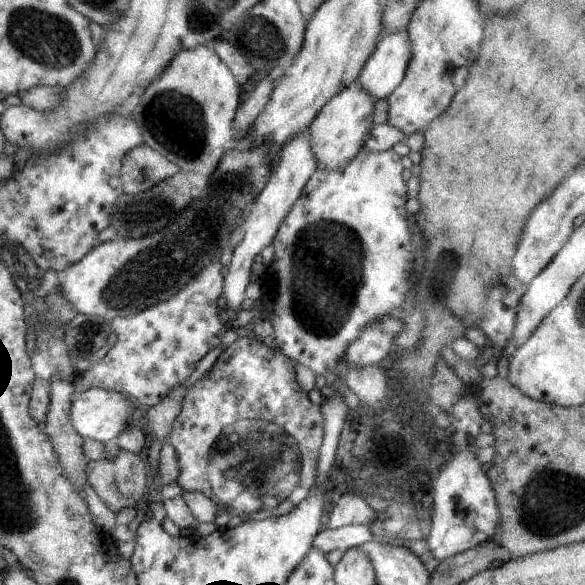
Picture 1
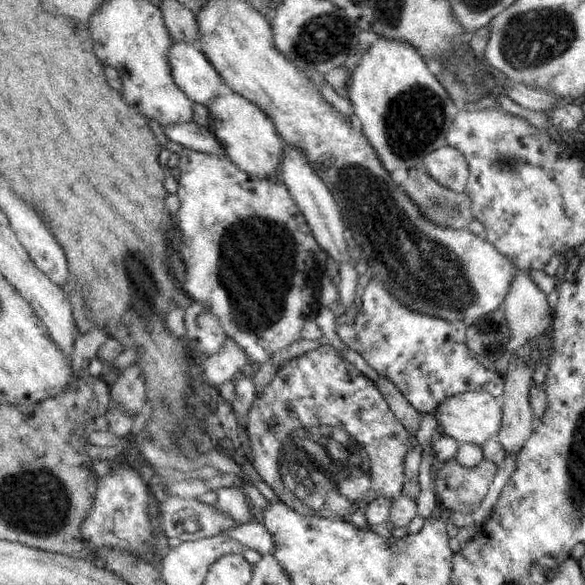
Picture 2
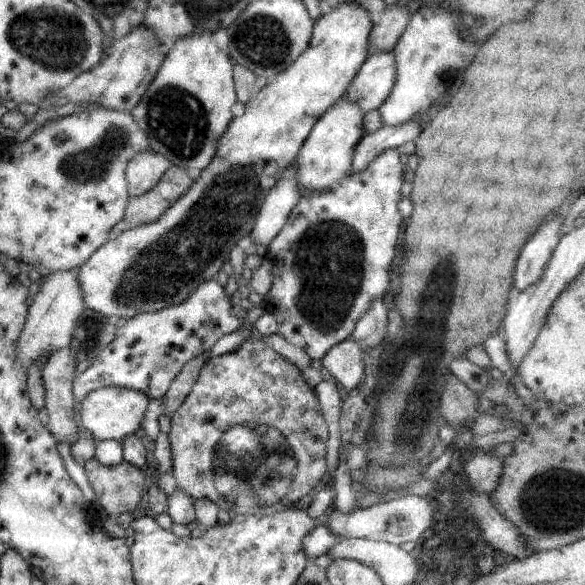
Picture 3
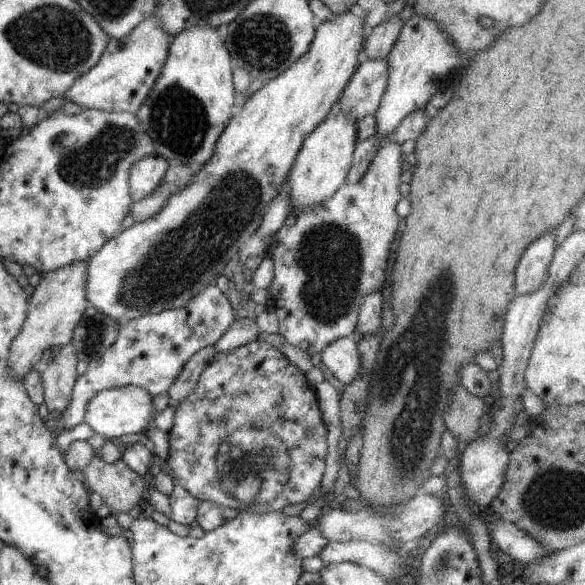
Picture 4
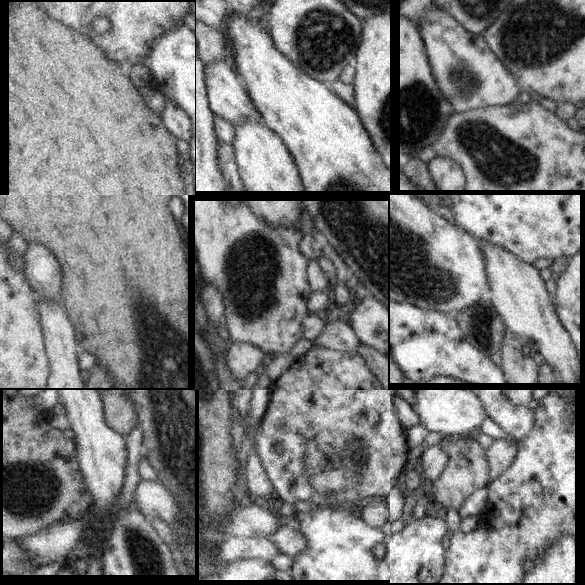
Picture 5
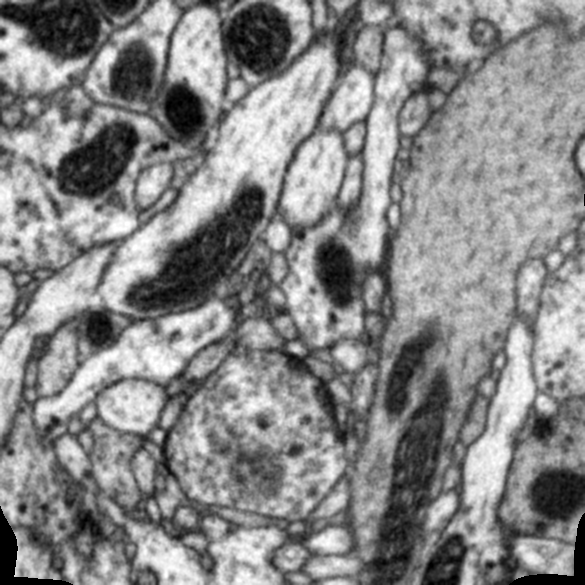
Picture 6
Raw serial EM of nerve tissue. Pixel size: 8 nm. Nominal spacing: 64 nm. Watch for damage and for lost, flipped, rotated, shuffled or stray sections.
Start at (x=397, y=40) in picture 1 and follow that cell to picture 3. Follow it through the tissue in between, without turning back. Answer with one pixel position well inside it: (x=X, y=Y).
(x=376, y=78)

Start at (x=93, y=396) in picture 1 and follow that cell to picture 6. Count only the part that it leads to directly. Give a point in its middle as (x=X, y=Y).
(x=132, y=407)

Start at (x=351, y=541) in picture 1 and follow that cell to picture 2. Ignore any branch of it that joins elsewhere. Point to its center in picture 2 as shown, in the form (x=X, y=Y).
(x=254, y=536)

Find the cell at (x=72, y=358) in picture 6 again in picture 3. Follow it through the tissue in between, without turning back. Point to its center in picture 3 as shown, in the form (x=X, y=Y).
(x=58, y=377)

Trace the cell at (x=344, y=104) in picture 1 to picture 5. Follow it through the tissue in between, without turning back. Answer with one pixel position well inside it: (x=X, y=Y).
(x=268, y=171)

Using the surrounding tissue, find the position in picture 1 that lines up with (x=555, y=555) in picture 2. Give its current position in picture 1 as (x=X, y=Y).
(x=28, y=554)

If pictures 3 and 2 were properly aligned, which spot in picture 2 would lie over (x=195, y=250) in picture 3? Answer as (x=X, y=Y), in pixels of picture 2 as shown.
(x=395, y=254)

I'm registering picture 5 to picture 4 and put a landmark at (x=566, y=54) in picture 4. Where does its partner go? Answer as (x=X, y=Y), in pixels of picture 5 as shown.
(x=26, y=55)

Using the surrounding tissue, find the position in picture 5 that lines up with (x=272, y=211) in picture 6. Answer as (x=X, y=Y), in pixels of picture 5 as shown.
(x=313, y=224)

